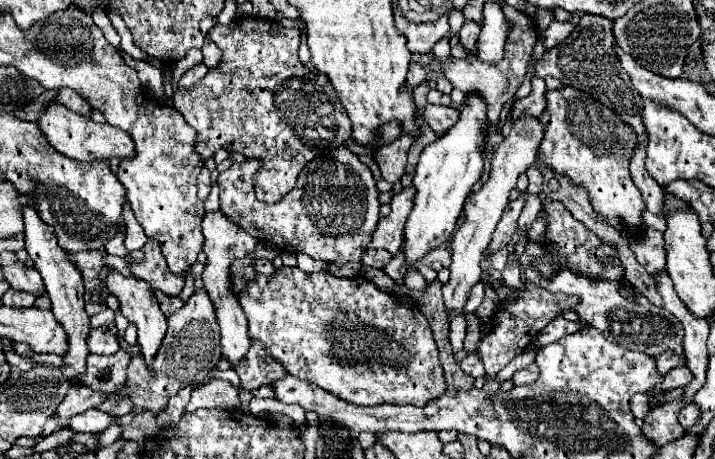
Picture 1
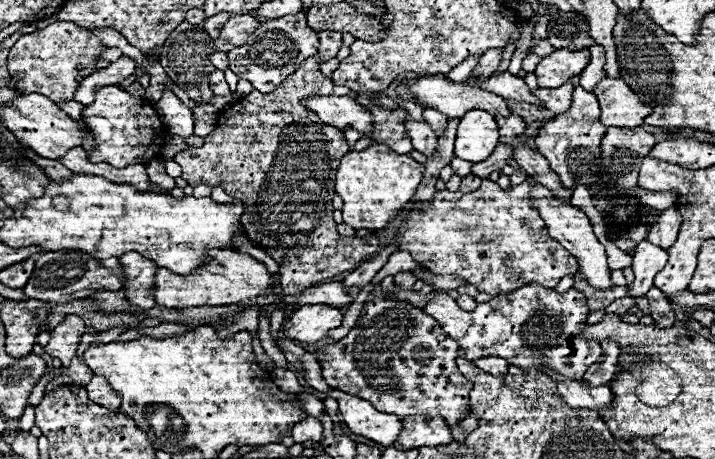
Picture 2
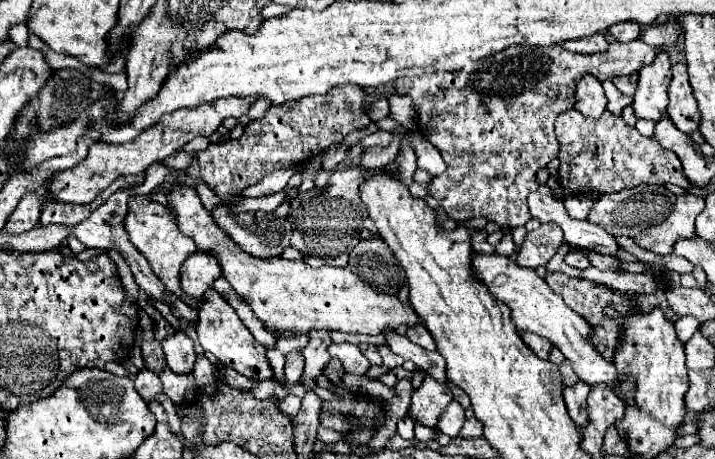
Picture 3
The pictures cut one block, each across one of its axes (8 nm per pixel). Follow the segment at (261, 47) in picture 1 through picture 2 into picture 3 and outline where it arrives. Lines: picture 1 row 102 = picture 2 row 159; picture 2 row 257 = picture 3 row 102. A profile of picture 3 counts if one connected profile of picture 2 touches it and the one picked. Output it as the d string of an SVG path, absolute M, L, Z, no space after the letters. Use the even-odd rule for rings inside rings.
M342 84L326 96L310 96L304 100L292 100L288 104L270 106L260 120L252 120L238 144L232 140L210 144L204 152L196 154L202 180L214 190L214 194L228 206L236 206L244 200L242 190L258 184L266 174L282 168L294 168L304 160L310 160L334 144L340 144L344 136L354 130L364 130L370 124L368 94L360 86Z

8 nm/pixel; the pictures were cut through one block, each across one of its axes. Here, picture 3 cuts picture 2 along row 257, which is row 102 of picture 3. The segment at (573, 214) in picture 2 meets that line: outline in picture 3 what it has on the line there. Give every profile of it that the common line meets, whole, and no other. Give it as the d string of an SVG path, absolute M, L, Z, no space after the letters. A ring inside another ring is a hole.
M584 76L582 80L578 80L574 98L576 98L574 108L584 116L600 118L602 112L606 110L606 96L604 96L602 84L594 76Z

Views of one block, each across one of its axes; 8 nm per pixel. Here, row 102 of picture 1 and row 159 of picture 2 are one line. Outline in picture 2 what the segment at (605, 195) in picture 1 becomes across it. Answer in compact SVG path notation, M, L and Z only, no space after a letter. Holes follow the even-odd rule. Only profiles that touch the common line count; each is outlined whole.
M582 86L574 88L572 106L568 112L556 116L554 120L546 122L536 136L536 150L546 156L550 162L550 168L560 176L562 186L568 186L570 190L576 188L580 182L588 190L596 186L596 174L600 174L600 142L604 138L604 130L608 130L604 124L600 124L600 106L592 92L586 92Z

